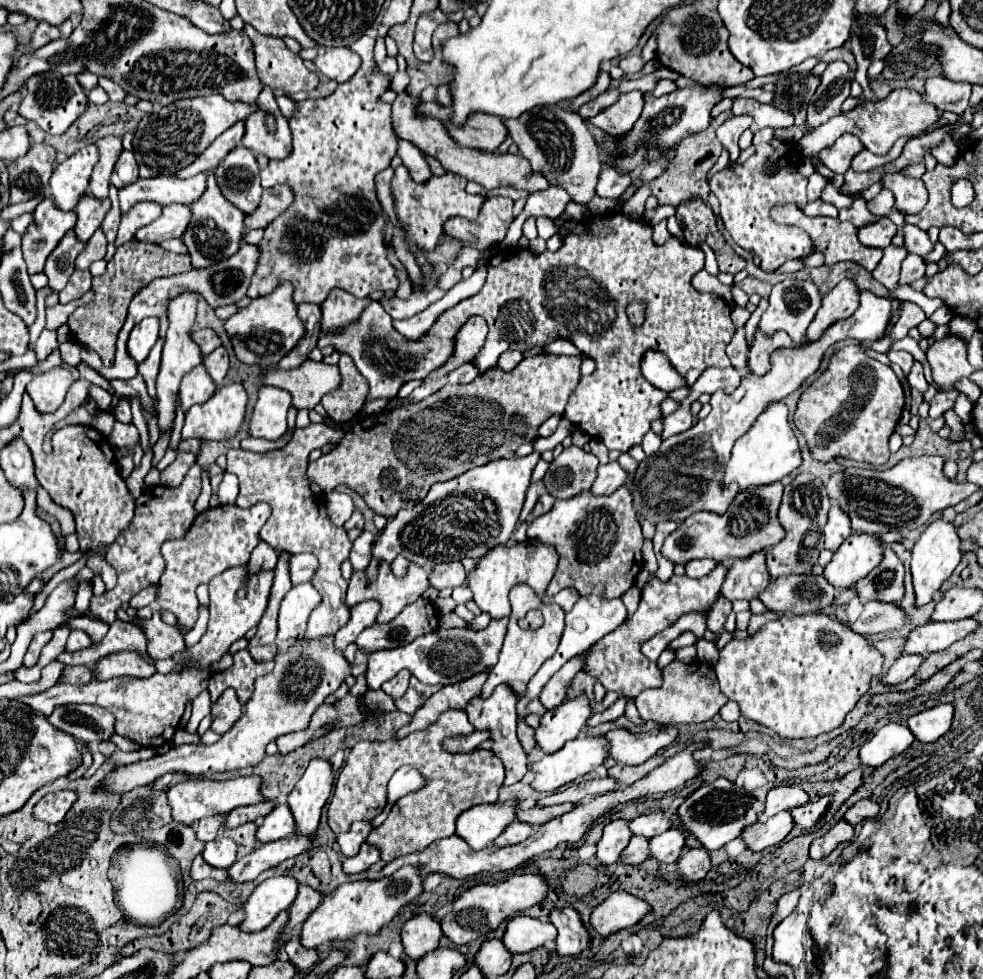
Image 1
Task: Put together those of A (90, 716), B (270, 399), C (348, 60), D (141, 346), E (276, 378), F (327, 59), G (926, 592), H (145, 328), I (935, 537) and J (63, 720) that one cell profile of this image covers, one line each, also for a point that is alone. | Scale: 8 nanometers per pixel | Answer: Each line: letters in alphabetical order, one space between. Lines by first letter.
A J
B
C F
D H
E
G I

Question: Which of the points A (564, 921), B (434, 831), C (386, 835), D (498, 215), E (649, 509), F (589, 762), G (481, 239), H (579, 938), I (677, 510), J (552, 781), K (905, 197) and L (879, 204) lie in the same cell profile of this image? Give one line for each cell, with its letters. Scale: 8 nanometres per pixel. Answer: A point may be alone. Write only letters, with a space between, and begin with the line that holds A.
A H
B C
D G
E I
F J
K
L

